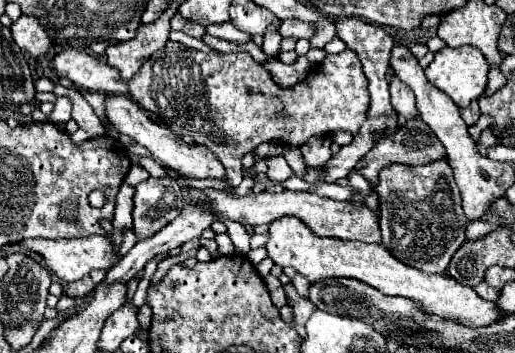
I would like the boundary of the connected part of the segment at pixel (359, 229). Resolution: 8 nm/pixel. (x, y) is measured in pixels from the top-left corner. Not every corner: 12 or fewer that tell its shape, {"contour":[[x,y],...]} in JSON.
{"contour":[[205,190],[229,220],[295,216],[321,238],[381,244],[379,214],[311,192],[237,198]]}

